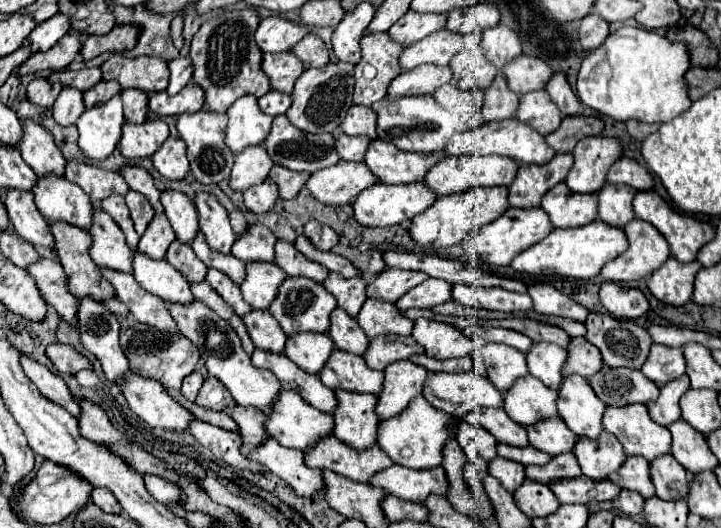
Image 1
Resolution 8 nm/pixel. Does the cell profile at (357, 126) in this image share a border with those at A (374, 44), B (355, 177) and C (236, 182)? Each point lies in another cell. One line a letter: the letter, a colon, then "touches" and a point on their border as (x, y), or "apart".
A: touches (365, 105)
B: apart
C: apart

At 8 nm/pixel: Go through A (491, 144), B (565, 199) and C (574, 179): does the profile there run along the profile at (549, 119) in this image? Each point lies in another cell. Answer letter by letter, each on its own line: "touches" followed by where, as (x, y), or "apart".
A: touches (529, 126)
B: apart
C: apart

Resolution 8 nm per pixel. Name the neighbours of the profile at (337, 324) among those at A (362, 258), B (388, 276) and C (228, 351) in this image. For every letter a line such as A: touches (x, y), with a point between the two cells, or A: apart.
A: apart
B: apart
C: apart

